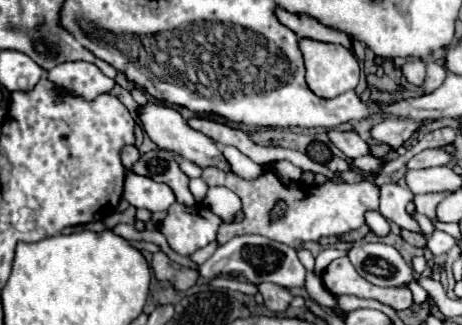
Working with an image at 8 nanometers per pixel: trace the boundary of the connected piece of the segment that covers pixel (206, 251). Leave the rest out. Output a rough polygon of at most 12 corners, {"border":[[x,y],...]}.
{"border":[[217,240],[209,242],[205,248],[193,252],[191,258],[195,264],[203,264],[213,250],[217,248]]}

